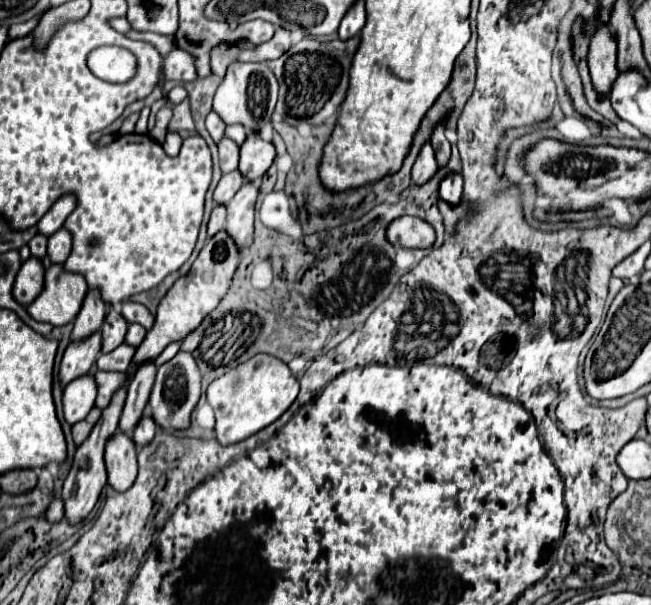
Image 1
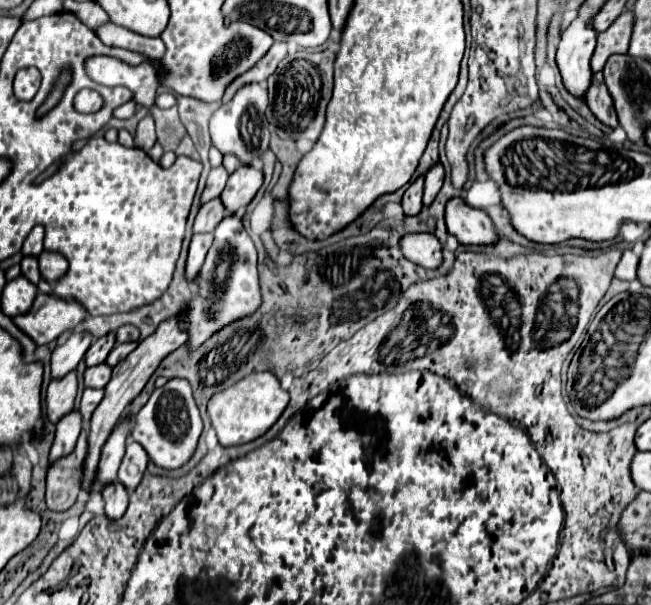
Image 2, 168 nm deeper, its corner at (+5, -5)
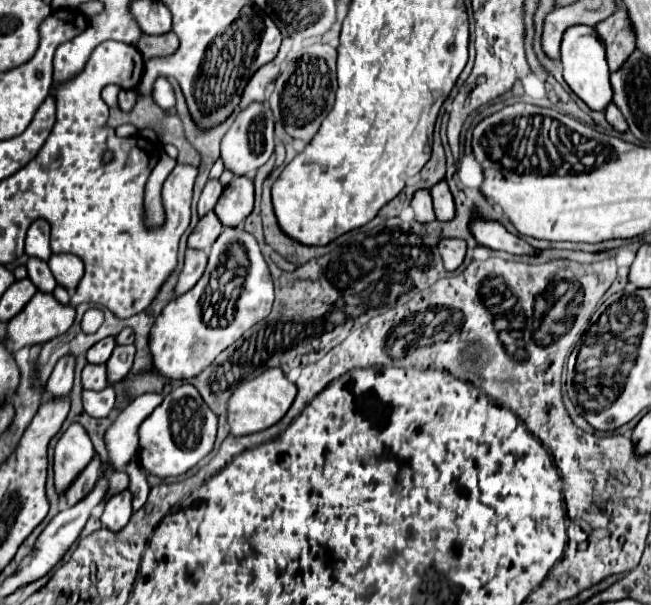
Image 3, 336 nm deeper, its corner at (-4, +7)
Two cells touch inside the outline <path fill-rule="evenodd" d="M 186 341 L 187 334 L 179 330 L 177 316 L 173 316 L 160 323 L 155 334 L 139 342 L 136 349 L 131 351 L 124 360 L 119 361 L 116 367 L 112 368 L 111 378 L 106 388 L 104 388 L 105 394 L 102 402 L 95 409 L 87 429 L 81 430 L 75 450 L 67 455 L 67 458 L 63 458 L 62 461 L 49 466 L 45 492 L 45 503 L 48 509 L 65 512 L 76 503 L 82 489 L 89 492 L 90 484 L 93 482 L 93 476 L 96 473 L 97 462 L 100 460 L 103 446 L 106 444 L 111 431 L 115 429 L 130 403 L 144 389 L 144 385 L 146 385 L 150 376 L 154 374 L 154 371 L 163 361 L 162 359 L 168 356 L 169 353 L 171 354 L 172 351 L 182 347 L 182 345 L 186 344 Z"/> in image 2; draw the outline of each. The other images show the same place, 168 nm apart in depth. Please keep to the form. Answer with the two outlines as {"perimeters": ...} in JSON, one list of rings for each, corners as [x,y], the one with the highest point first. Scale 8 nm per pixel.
{"perimeters":[[[[173,316],[160,323],[159,327],[156,328],[155,334],[139,342],[136,349],[131,351],[124,360],[119,361],[116,367],[112,368],[111,378],[106,388],[104,388],[105,394],[102,398],[102,402],[98,405],[98,408],[95,409],[91,421],[89,421],[87,425],[89,432],[87,436],[88,452],[84,463],[83,491],[89,492],[103,446],[106,444],[111,431],[115,429],[117,423],[119,423],[119,420],[121,420],[123,414],[125,414],[125,410],[127,410],[130,403],[132,403],[135,397],[144,389],[144,385],[146,385],[150,376],[154,374],[154,371],[156,371],[157,367],[163,361],[162,359],[168,356],[169,353],[171,354],[172,351],[176,351],[176,349],[182,347],[182,345],[186,344],[186,341],[187,334],[179,330],[177,316]]],[[[88,429],[81,430],[75,450],[67,455],[67,458],[49,466],[45,492],[45,503],[48,509],[65,512],[76,503],[82,493],[88,435]]]]}

